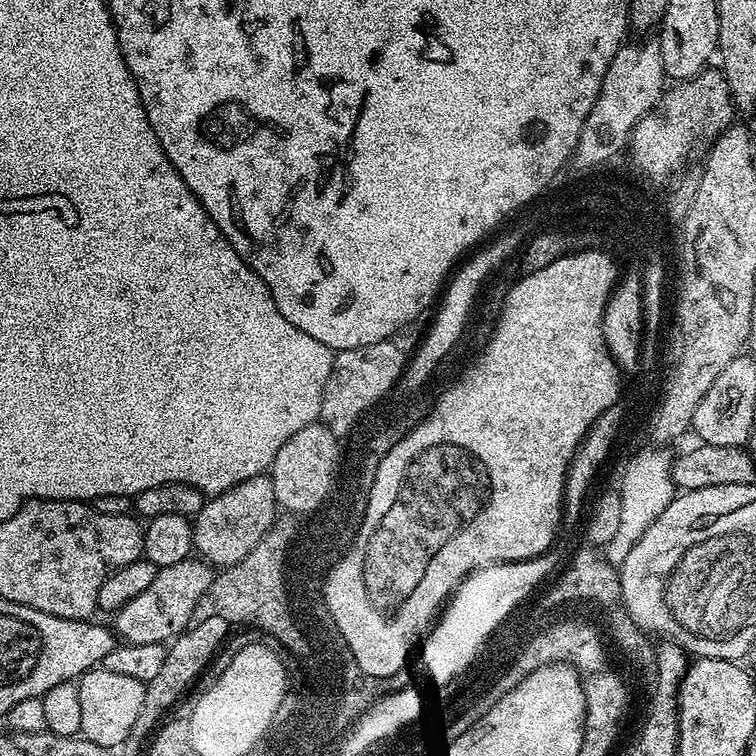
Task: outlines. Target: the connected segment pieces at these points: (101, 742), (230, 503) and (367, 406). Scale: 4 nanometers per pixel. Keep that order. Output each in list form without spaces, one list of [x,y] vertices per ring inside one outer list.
[[[103,666],[89,668],[79,677],[78,683],[78,699],[82,702],[79,735],[103,748],[119,749],[130,734],[134,722],[138,722],[138,710],[142,710],[146,685],[138,682],[138,678],[125,678]]]
[[[268,474],[255,476],[222,494],[205,499],[202,510],[192,520],[192,547],[195,555],[199,559],[207,560],[216,570],[223,570],[242,562],[242,558],[246,558],[246,554],[250,554],[250,550],[254,550],[254,546],[258,546],[258,542],[266,534],[266,530],[270,530],[270,526],[277,518],[277,513],[274,486],[271,475]]]
[[[395,339],[358,346],[354,350],[336,352],[332,361],[330,378],[320,407],[320,420],[337,438],[349,435],[349,425],[355,416],[374,408],[400,380],[406,367],[406,352],[396,345]]]

